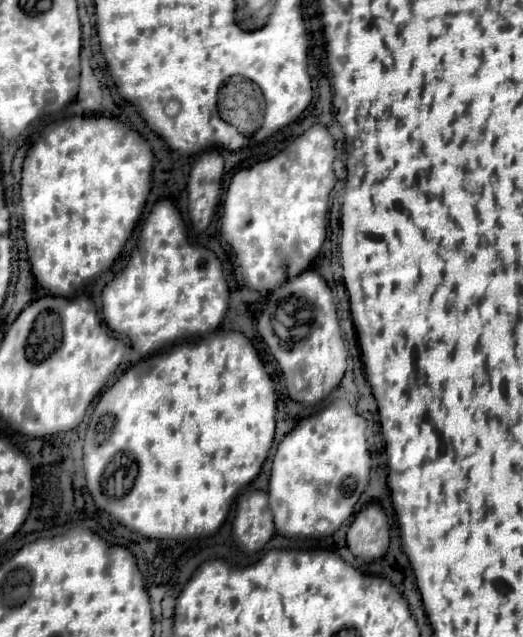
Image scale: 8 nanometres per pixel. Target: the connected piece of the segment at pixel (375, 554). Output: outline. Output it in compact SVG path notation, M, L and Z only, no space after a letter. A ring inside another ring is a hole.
M369 504L355 516L347 532L347 548L365 562L383 558L389 548L389 526L385 512L377 504Z

